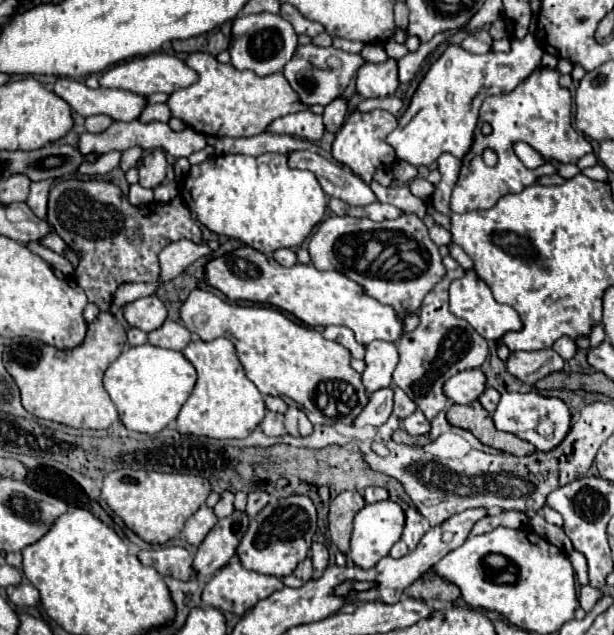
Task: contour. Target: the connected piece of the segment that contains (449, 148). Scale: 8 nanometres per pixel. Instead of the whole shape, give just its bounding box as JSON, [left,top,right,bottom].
[387,32,543,166]

